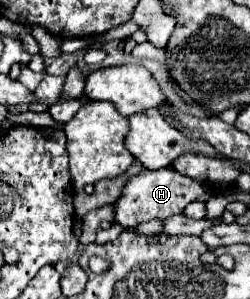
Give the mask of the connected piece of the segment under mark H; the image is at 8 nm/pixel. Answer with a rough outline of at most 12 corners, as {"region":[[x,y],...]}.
{"region":[[173,169],[127,181],[115,221],[135,227],[207,201],[207,185]]}

